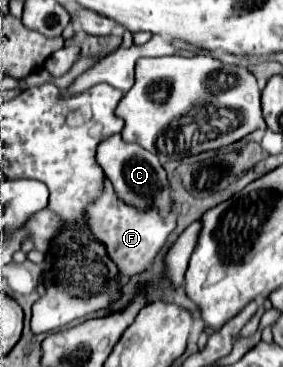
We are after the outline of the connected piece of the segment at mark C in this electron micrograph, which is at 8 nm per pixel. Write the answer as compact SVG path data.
M112 135L98 145L96 159L98 159L100 167L104 169L108 181L114 185L116 195L124 203L128 203L130 207L136 207L138 211L156 209L160 213L160 217L166 217L172 211L172 205L174 205L172 187L168 181L168 173L164 171L164 167L156 159L156 155L152 155L150 151L146 151L144 147L140 147L136 143L124 143L120 135Z

